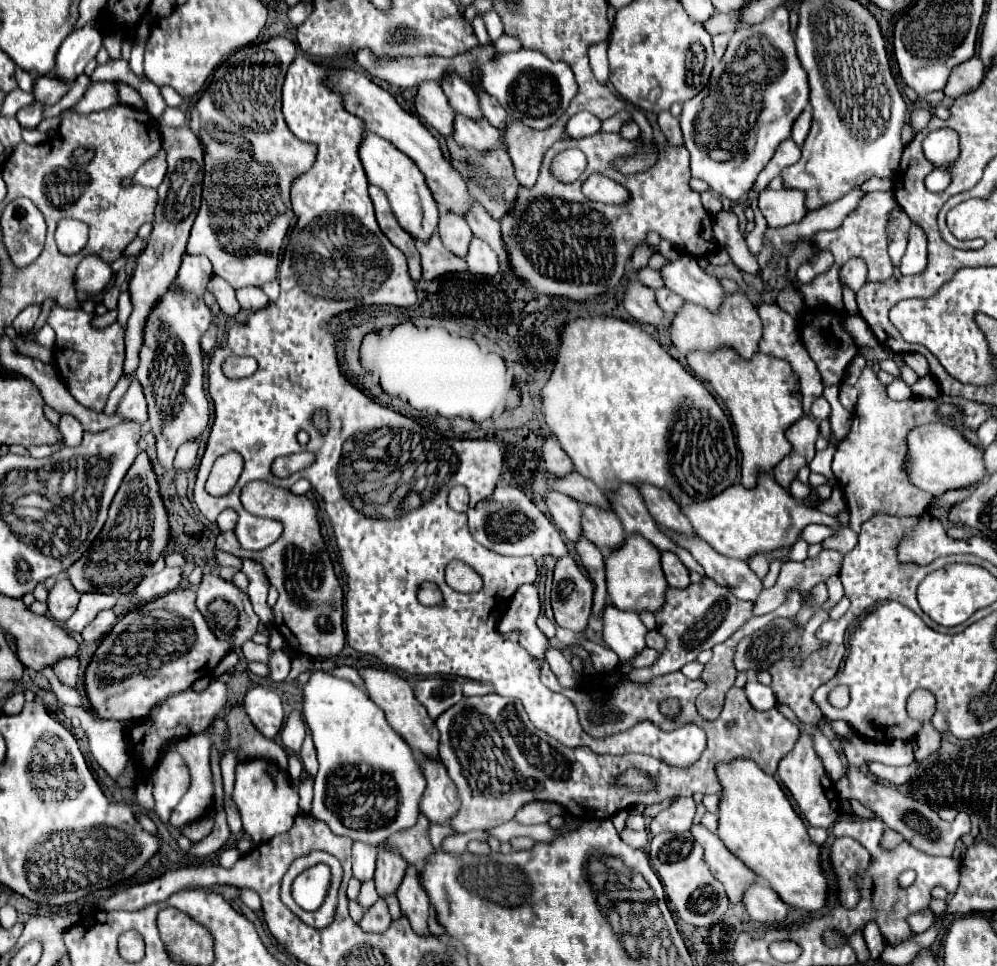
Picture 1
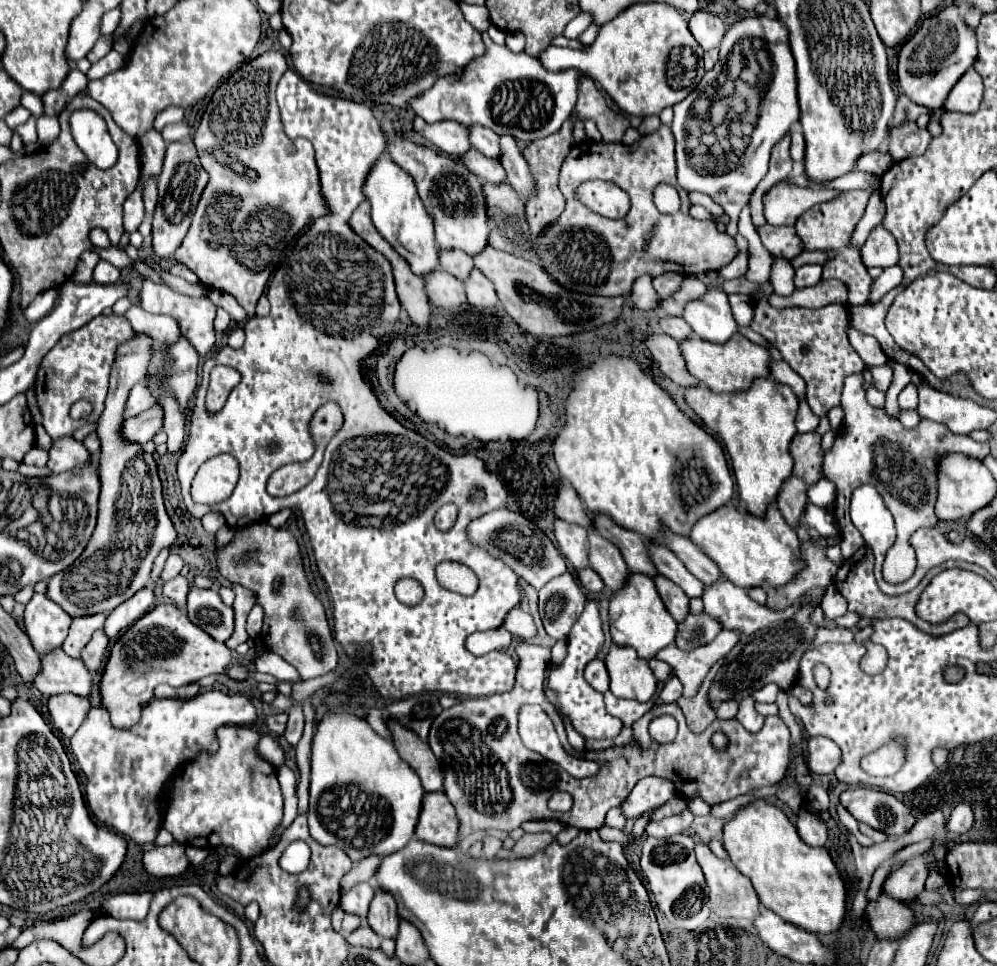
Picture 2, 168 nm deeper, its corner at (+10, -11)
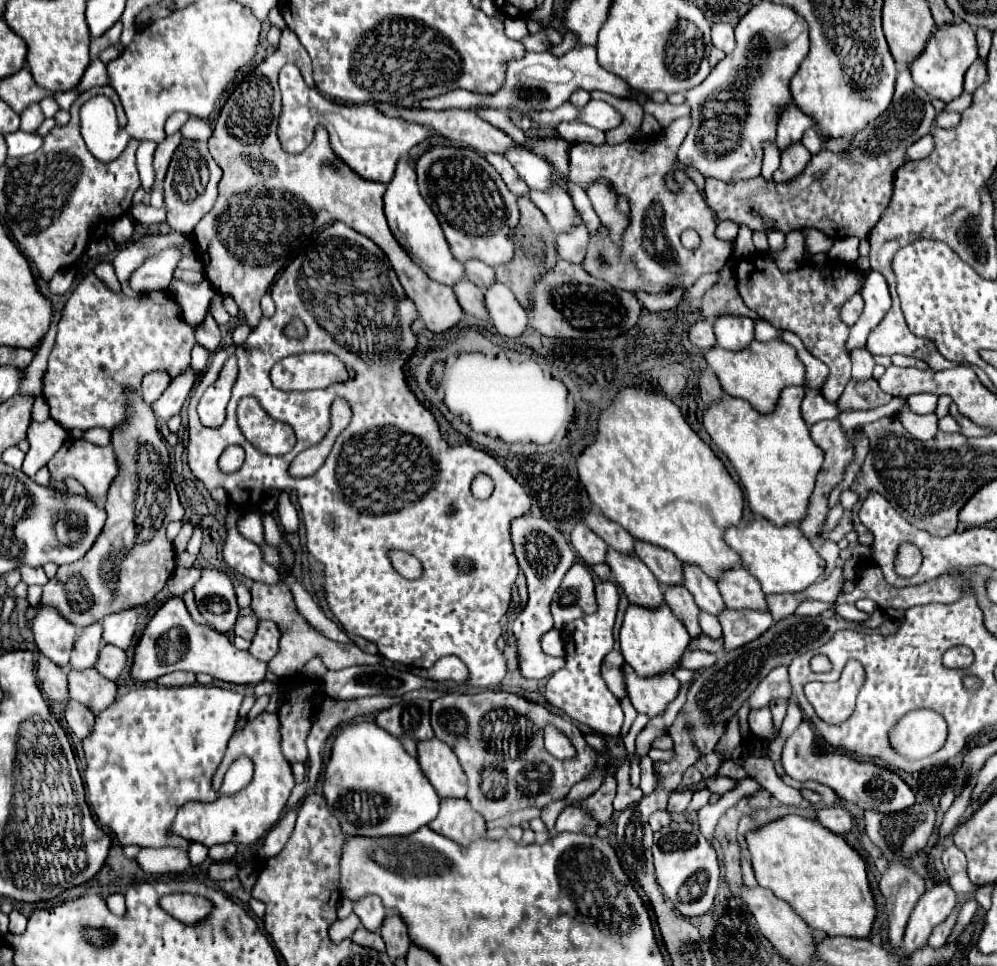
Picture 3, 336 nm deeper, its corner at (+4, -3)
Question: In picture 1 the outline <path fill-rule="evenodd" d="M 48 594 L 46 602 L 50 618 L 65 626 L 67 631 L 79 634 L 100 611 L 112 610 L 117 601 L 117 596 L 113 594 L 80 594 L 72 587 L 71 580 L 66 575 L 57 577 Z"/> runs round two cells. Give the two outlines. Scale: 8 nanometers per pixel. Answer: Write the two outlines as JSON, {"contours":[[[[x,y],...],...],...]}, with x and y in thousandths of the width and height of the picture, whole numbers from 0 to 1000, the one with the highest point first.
{"contours":[[[[66,595],[57,597],[48,615],[46,623],[50,640],[58,646],[65,646],[78,627],[81,615],[72,608],[71,600]]],[[[91,614],[81,615],[78,627],[75,629],[73,637],[67,641],[63,648],[69,654],[83,654],[83,651],[90,643],[95,641],[100,633],[113,630],[117,622],[117,617],[106,614]]]]}

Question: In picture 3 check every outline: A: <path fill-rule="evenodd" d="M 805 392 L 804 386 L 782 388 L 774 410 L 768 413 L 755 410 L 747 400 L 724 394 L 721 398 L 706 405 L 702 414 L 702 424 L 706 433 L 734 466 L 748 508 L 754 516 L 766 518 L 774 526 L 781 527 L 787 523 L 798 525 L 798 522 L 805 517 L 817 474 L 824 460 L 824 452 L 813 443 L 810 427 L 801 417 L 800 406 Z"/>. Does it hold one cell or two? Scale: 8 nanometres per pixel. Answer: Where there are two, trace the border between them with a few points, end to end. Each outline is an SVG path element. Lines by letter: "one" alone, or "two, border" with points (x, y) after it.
A: one

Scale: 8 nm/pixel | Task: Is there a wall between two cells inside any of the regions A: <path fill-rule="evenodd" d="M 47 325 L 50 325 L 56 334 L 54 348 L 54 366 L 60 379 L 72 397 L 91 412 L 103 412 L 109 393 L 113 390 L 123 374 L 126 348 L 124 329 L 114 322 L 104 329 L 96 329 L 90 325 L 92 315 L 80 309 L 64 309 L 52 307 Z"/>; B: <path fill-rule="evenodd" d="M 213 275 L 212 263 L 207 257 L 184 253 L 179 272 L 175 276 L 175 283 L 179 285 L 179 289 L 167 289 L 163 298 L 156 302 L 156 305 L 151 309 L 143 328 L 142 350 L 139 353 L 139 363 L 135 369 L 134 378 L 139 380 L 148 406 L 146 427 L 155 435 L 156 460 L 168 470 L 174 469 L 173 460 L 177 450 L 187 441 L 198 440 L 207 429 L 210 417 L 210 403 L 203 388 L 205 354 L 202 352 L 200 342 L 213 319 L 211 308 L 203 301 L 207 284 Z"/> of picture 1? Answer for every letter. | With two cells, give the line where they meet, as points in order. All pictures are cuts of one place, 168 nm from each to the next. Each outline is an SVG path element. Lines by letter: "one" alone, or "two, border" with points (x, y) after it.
A: one
B: one

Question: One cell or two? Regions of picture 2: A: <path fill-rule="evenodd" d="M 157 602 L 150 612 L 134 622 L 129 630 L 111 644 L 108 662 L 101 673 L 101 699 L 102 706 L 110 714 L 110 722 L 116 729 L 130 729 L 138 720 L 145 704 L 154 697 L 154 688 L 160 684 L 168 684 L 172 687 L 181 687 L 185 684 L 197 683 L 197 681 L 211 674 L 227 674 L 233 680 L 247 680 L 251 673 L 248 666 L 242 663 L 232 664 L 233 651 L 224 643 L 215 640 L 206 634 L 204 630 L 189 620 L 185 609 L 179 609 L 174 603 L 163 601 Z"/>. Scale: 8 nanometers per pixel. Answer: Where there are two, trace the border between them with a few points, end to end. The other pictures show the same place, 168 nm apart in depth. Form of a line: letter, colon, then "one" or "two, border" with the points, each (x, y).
A: one

